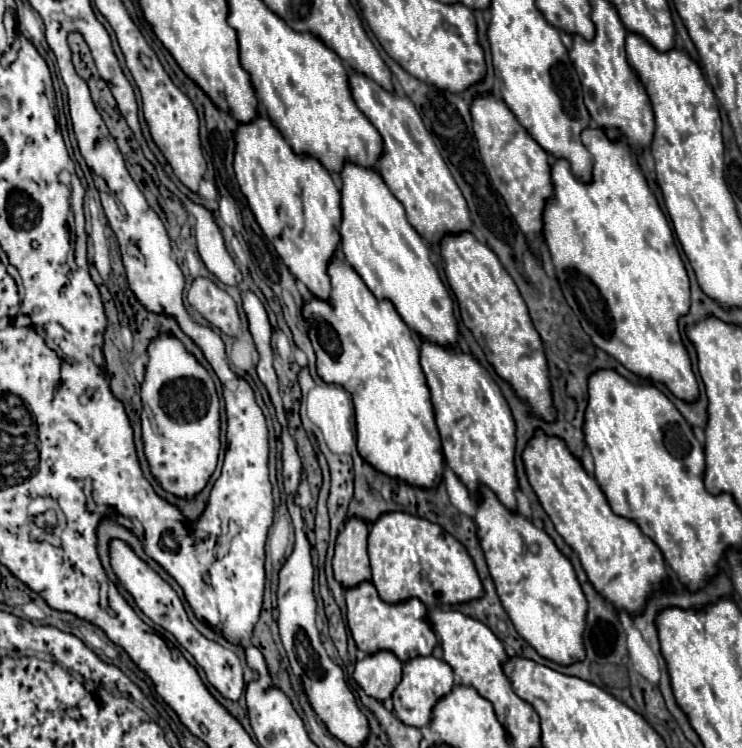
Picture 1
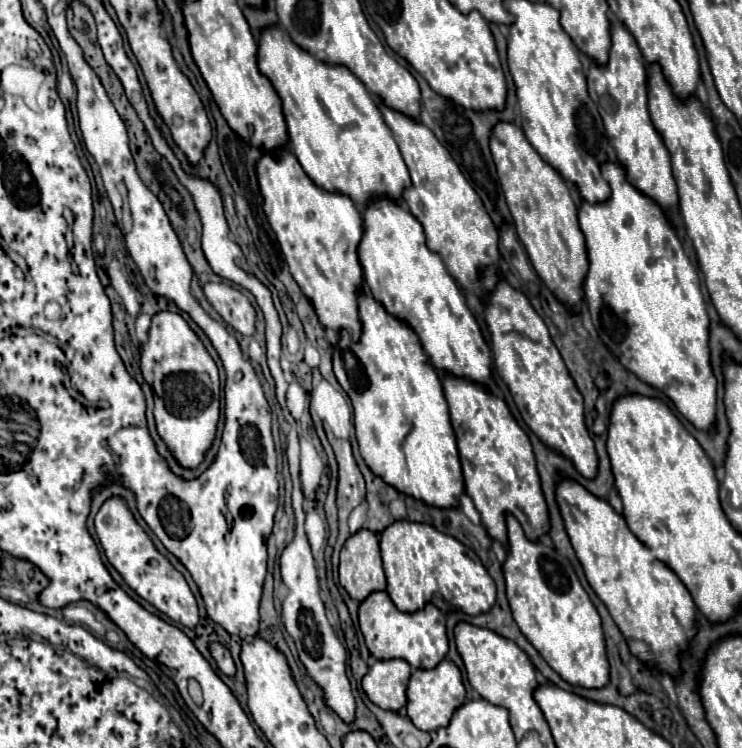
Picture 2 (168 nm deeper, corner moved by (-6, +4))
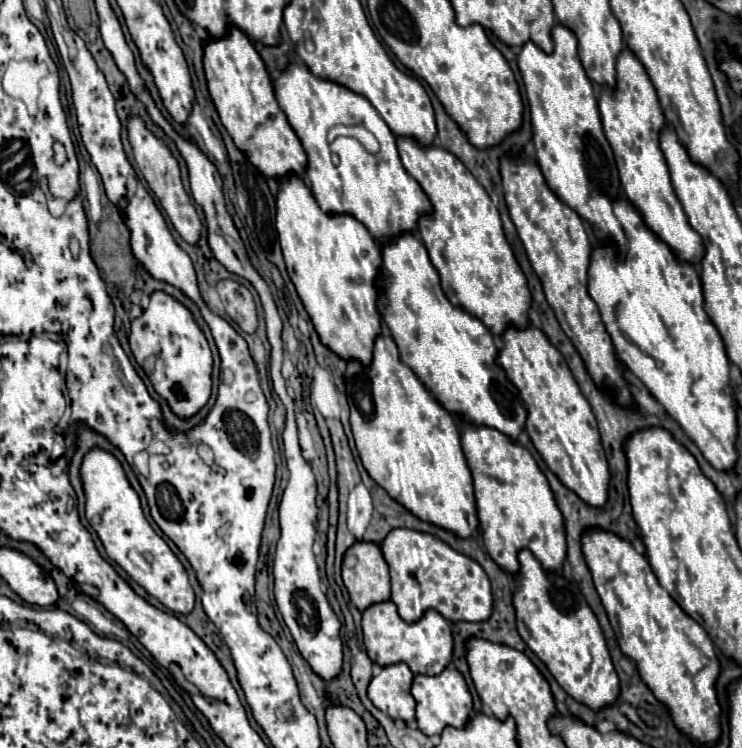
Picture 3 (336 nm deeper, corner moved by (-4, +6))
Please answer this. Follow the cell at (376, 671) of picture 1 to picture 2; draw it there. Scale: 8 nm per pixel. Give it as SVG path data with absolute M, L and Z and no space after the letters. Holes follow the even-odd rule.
M378 660L362 680L366 696L380 708L398 712L406 706L410 664L404 660Z

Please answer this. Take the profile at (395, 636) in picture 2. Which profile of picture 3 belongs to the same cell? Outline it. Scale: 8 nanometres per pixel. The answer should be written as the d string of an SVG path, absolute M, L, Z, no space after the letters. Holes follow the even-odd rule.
M378 602L364 610L362 630L368 656L380 666L406 662L414 674L434 676L440 674L452 660L452 628L450 622L436 610L428 610L420 620L408 624L398 616L394 602Z

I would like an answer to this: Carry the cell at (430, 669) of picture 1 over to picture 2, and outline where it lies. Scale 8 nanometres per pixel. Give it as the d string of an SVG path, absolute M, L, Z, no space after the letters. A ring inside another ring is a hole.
M440 662L434 670L414 670L408 684L408 716L416 728L424 732L434 732L448 724L454 710L466 700L466 688L462 684L462 674L454 662Z

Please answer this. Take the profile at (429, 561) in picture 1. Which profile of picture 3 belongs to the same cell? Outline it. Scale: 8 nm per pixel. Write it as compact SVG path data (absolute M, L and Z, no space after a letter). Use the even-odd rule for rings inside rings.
M406 528L392 530L384 538L380 548L392 578L390 600L398 606L398 614L406 622L416 622L430 608L440 612L450 622L458 620L482 622L490 618L492 614L490 580L476 560L456 552L446 542L428 532Z

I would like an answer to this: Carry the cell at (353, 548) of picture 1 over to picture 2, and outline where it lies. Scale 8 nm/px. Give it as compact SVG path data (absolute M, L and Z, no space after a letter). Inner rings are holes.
M360 530L346 540L340 552L340 584L358 602L386 588L378 536L374 532Z

